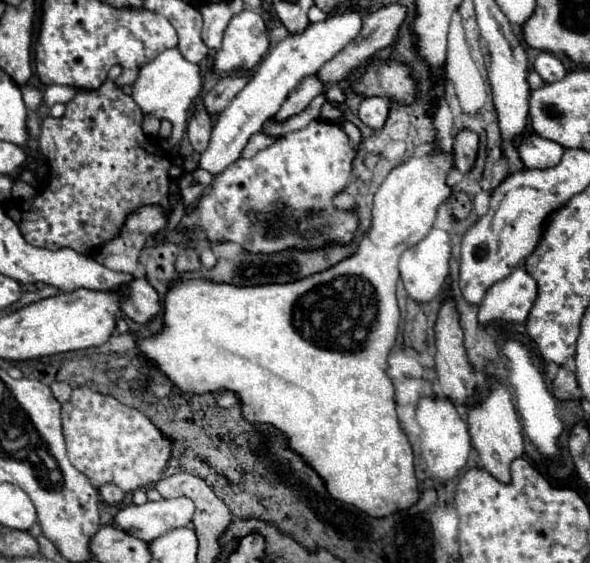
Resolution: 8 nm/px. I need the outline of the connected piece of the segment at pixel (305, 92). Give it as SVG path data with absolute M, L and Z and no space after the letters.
M309 76L309 78L303 78L299 82L299 86L289 94L289 98L283 102L281 110L275 114L275 122L285 122L289 120L293 114L299 114L307 108L307 104L325 90L325 86L317 80L317 76Z

